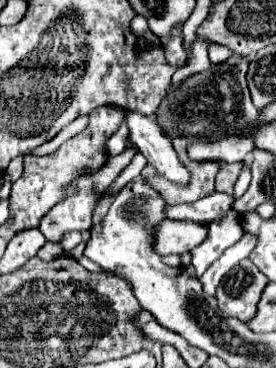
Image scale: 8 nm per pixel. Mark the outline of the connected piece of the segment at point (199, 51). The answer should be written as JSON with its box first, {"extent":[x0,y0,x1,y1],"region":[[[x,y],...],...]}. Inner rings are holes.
{"extent":[171,39,210,85],"region":[[[197,39],[193,44],[188,63],[184,67],[177,69],[172,77],[171,84],[179,85],[189,76],[209,69],[210,60],[207,43]]]}

